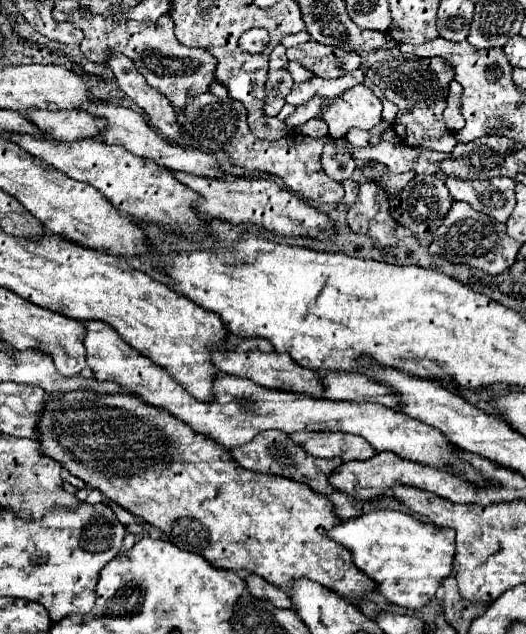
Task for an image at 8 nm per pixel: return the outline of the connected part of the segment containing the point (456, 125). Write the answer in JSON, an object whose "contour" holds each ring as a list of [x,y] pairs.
{"contour":[[[453,81],[451,87],[449,87],[447,109],[445,109],[443,117],[445,117],[447,127],[449,127],[453,133],[457,133],[457,131],[461,131],[461,129],[465,127],[465,119],[463,119],[463,115],[461,115],[461,91],[459,91],[459,87],[457,87],[457,81]]]}

